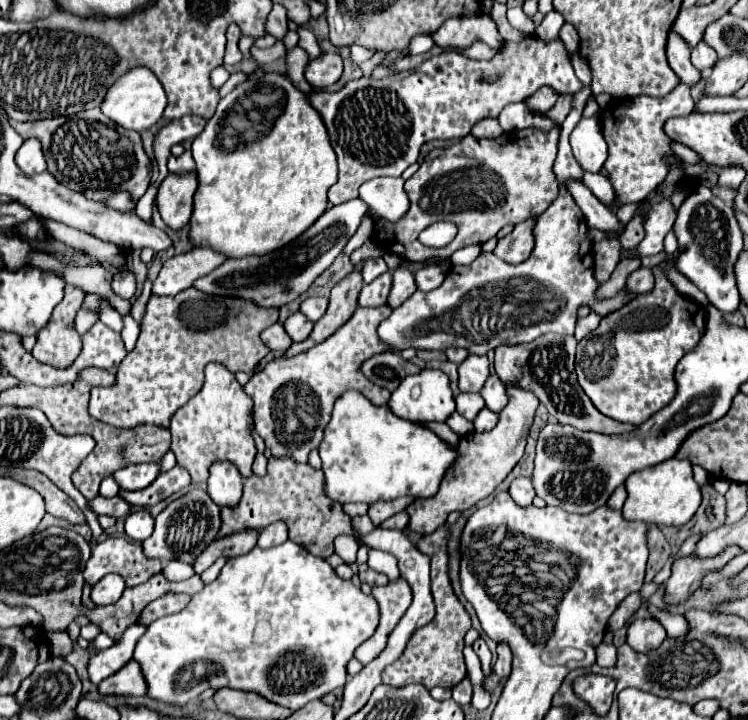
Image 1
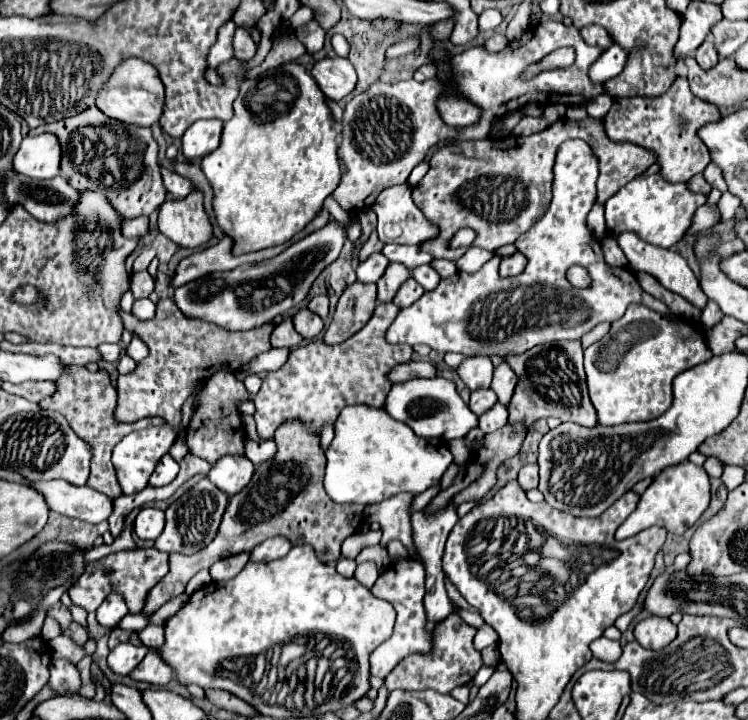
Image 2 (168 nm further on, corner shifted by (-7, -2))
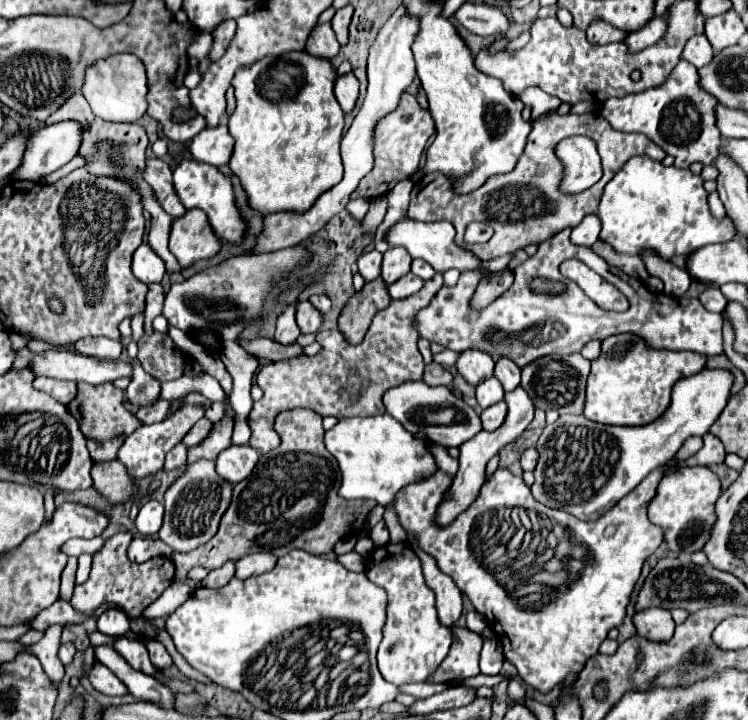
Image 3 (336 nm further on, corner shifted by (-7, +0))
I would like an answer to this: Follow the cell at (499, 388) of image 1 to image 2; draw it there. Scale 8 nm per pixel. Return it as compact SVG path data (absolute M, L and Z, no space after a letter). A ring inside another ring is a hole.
M505 362L495 368L493 382L491 382L491 390L497 394L497 400L503 406L509 406L509 400L513 396L515 384L517 384L517 376L511 372L511 368Z

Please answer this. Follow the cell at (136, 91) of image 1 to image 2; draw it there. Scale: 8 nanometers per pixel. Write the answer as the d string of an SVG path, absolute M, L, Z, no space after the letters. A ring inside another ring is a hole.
M131 58L125 60L125 64L119 64L119 68L111 76L111 82L107 82L103 86L103 92L99 92L97 96L97 108L103 114L135 126L153 126L155 122L159 122L163 106L165 106L165 86L161 78L155 66L139 58Z

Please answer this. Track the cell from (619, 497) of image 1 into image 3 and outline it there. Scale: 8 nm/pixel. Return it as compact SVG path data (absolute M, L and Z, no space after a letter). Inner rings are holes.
M710 432L706 433L702 438L703 447L701 448L701 452L699 452L697 456L693 456L693 458L687 459L687 462L680 462L677 466L675 466L675 468L670 468L667 471L667 474L672 474L683 466L710 466L724 462L725 448L723 448L723 442Z

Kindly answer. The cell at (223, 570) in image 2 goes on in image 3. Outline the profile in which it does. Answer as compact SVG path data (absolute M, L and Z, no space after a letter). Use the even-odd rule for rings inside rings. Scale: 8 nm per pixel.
M227 562L227 566L211 570L209 576L203 580L203 586L205 588L223 588L229 584L233 574L235 574L235 562Z

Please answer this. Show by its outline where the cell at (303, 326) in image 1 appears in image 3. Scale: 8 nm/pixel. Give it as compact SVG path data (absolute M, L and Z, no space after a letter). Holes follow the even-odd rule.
M303 298L297 304L297 324L303 334L317 332L323 324L323 314L307 298Z

